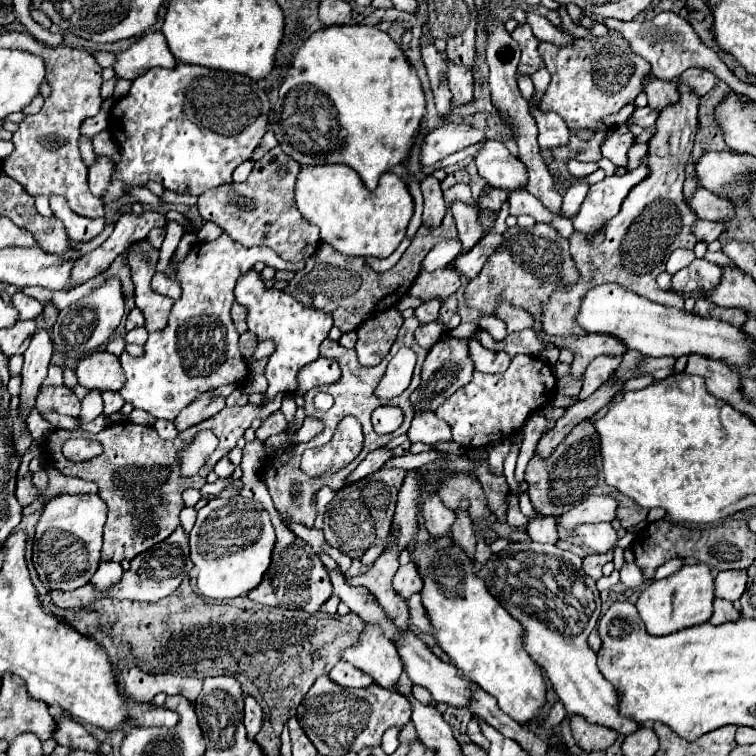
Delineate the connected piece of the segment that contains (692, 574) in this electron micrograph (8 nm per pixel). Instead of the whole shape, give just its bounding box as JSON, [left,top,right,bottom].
[636,563,714,635]

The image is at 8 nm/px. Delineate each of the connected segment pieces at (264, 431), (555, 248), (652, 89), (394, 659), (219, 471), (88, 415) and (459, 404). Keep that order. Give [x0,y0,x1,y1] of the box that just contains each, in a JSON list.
[[256,411,288,441],[464,223,578,333],[646,79,680,111],[342,625,402,689],[214,455,234,477],[80,391,102,421],[436,355,556,449]]

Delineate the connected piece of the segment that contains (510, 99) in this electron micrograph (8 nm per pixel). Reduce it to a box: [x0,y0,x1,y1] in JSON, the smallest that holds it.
[486,21,562,213]

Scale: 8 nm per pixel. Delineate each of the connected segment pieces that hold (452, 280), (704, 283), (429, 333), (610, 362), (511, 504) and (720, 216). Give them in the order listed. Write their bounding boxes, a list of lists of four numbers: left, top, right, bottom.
[[408,267,460,301],[672,259,722,295],[414,321,444,349],[578,355,622,399],[506,493,528,529],[688,187,736,221]]

